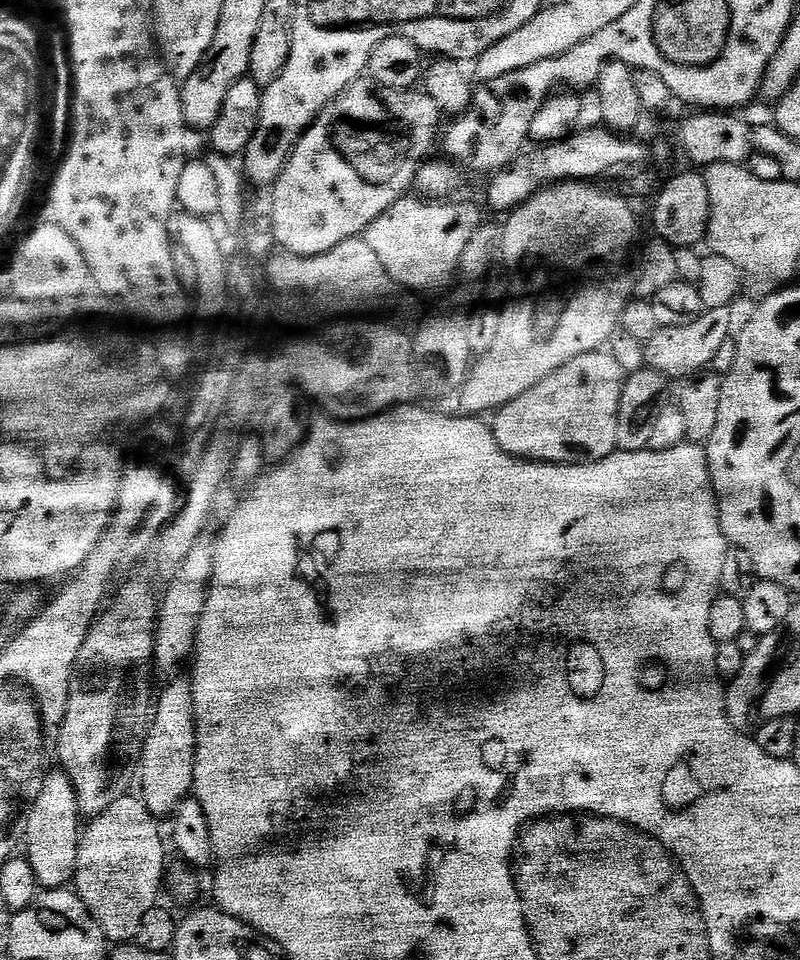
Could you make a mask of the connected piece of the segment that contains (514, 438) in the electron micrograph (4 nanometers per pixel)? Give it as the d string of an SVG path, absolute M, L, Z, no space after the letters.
M607 351L582 354L499 409L492 433L504 452L521 460L578 464L606 458L617 451L618 410L625 379L624 368Z

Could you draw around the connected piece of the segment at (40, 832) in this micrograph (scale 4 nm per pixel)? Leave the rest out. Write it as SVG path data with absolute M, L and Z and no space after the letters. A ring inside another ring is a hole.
M62 770L49 772L42 782L42 794L27 809L26 859L38 878L41 889L63 888L73 883L82 839L82 817L78 794ZM81 823L81 824L80 824Z

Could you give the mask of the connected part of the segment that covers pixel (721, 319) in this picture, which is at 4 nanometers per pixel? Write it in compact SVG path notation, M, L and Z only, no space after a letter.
M730 306L709 308L685 324L663 325L644 346L645 365L673 379L680 376L686 378L703 371L715 361L723 343L731 339L732 311Z

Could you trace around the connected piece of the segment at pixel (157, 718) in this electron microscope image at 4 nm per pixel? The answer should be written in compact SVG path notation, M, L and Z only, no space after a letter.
M183 676L171 679L156 700L148 737L141 752L139 782L141 799L152 816L166 818L172 815L181 801L193 791L194 768L196 766L196 703L191 681Z

